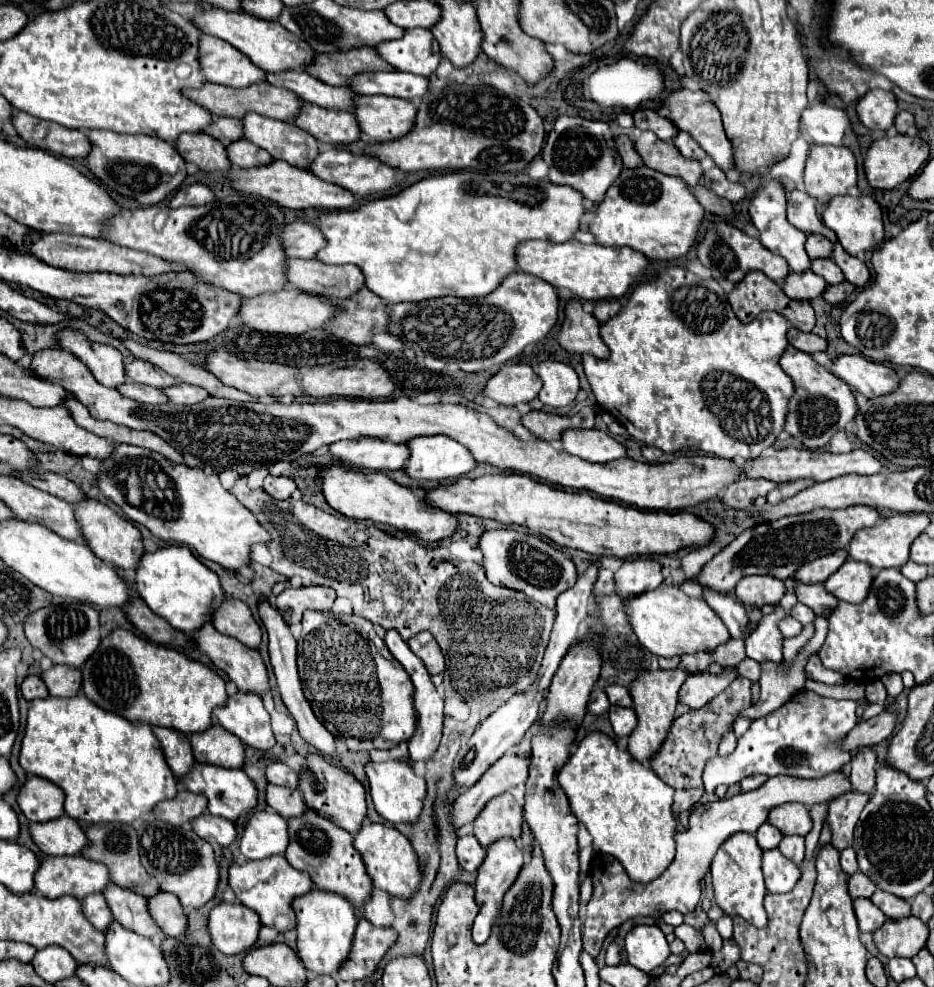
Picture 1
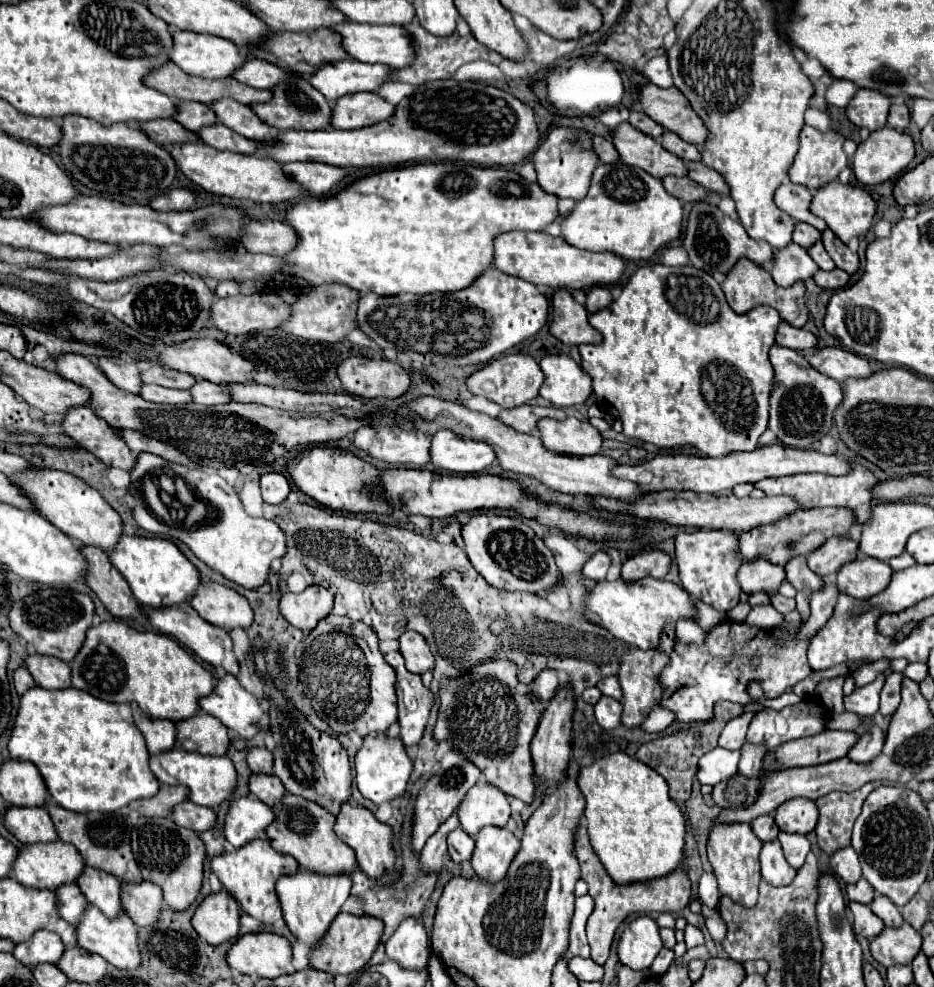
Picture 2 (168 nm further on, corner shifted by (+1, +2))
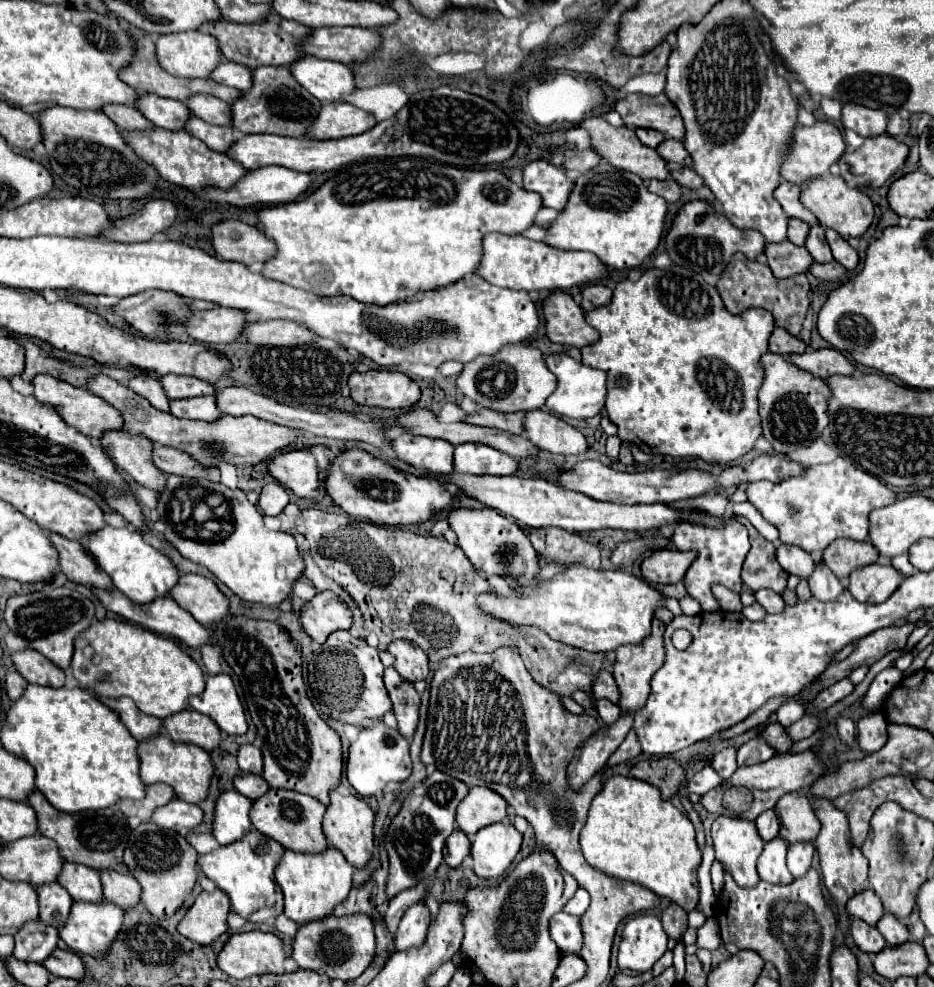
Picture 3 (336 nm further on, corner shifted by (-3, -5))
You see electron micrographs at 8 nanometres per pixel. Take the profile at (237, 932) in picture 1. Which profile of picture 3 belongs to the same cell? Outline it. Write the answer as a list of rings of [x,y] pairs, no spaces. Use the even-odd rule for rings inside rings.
[[[202,891],[194,905],[188,909],[186,917],[180,921],[178,931],[200,945],[212,945],[220,935],[228,931],[230,911],[230,897],[224,891]]]

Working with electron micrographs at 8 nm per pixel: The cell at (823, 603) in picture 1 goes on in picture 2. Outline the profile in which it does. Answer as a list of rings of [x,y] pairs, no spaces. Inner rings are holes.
[[[792,558],[786,562],[786,580],[796,588],[796,590],[802,590],[806,594],[812,594],[816,590],[820,590],[822,586],[822,578],[816,576],[804,558]]]

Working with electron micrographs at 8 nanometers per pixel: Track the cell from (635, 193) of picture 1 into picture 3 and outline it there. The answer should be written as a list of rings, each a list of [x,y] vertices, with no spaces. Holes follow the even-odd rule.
[[[602,161],[576,179],[566,209],[550,225],[550,235],[544,241],[556,249],[590,251],[610,269],[630,269],[642,265],[656,251],[664,235],[666,215],[668,203],[650,193],[638,175]]]

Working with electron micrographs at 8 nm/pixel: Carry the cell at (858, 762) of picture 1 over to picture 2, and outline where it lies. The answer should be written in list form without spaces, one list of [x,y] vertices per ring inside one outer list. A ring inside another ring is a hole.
[[[870,726],[852,746],[852,750],[848,752],[848,758],[852,758],[854,762],[870,762],[872,758],[876,758],[880,754],[884,746],[884,732],[878,726]]]

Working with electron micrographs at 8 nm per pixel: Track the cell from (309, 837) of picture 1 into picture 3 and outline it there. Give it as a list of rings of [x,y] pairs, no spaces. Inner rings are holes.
[[[270,789],[264,797],[254,801],[252,825],[262,835],[284,845],[284,849],[290,849],[296,853],[322,853],[330,847],[324,837],[324,831],[322,831],[324,813],[326,813],[326,807],[320,805],[320,801],[316,801],[312,797],[292,793],[292,791]]]

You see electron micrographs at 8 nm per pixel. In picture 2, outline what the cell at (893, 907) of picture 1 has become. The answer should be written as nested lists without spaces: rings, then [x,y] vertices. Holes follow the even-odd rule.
[[[876,896],[870,904],[870,910],[884,922],[884,926],[900,926],[904,920],[902,920],[902,914],[898,910],[898,906],[894,902],[890,902],[886,896]]]

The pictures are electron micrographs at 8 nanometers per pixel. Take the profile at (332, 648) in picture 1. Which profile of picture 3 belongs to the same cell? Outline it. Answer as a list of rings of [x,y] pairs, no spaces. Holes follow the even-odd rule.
[[[334,631],[314,657],[314,669],[308,671],[308,683],[324,715],[356,727],[368,727],[374,719],[384,719],[384,715],[392,711],[382,673],[384,665],[376,647],[370,647],[362,637],[350,635],[350,631]]]

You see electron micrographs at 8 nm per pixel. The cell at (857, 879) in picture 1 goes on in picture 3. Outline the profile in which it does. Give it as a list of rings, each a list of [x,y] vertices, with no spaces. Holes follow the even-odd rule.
[[[866,889],[858,895],[854,895],[852,899],[848,899],[846,913],[850,917],[866,921],[868,925],[876,925],[880,921],[880,917],[884,915],[884,909],[882,909],[880,897],[876,897],[876,893],[872,889]]]

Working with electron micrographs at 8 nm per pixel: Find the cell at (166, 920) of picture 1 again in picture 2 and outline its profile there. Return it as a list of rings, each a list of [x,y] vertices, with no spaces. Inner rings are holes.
[[[122,882],[124,894],[124,912],[136,922],[136,926],[150,926],[156,924],[158,914],[162,910],[162,890],[152,882]]]

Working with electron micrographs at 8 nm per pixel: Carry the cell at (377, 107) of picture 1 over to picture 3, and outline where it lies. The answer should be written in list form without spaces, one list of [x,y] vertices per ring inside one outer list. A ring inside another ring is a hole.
[[[324,103],[320,117],[316,117],[316,129],[308,133],[312,139],[340,139],[360,135],[376,125],[372,113],[358,109],[350,103]]]

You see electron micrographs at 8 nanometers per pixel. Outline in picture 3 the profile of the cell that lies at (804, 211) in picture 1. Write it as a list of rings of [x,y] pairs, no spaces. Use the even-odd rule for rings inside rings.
[[[786,181],[780,183],[778,189],[774,191],[774,199],[782,205],[782,209],[788,217],[796,217],[796,219],[808,223],[810,227],[820,225],[820,221],[808,209],[804,209],[804,205],[800,203],[800,187],[798,185],[788,185]]]

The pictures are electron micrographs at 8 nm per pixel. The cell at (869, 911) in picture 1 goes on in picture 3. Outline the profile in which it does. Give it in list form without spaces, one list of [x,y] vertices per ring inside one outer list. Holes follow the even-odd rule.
[[[854,919],[850,925],[850,931],[856,945],[866,953],[878,953],[886,947],[886,939],[880,935],[880,931],[874,925],[868,925],[866,921]]]

